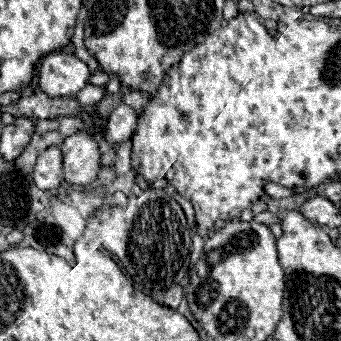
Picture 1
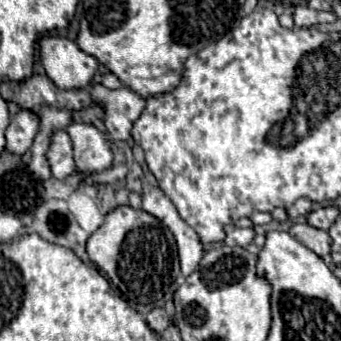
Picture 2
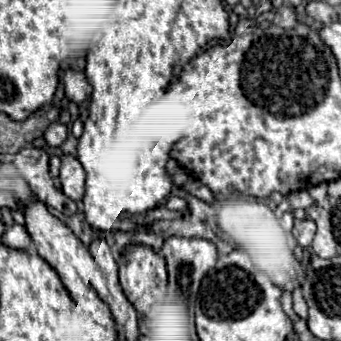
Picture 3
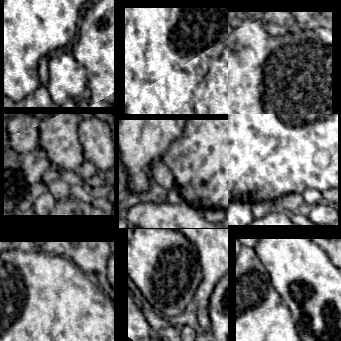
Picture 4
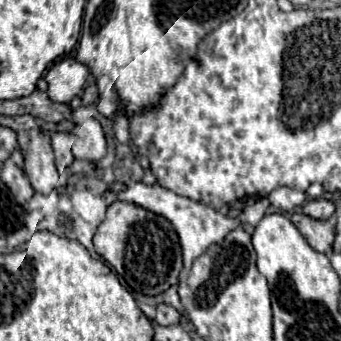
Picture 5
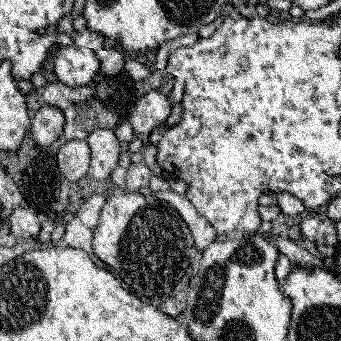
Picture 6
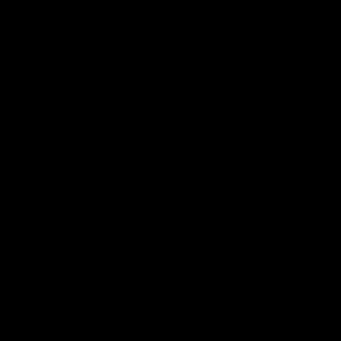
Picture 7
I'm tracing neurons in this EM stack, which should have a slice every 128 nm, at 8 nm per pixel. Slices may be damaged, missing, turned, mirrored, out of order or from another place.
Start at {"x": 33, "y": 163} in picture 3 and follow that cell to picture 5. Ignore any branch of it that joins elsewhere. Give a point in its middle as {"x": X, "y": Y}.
{"x": 35, "y": 144}

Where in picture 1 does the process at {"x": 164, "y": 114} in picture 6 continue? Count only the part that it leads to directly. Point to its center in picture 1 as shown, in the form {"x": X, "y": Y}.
{"x": 124, "y": 120}

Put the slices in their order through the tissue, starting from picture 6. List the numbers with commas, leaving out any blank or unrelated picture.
6, 1, 2, 5, 4, 3

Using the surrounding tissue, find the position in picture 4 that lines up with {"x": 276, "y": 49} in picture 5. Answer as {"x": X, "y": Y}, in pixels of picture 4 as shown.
{"x": 271, "y": 70}

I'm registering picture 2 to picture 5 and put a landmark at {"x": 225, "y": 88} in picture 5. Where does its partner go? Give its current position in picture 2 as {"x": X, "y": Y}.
{"x": 214, "y": 103}

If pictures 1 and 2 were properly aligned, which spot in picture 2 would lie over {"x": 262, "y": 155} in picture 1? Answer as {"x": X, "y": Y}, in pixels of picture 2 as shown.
{"x": 252, "y": 169}

